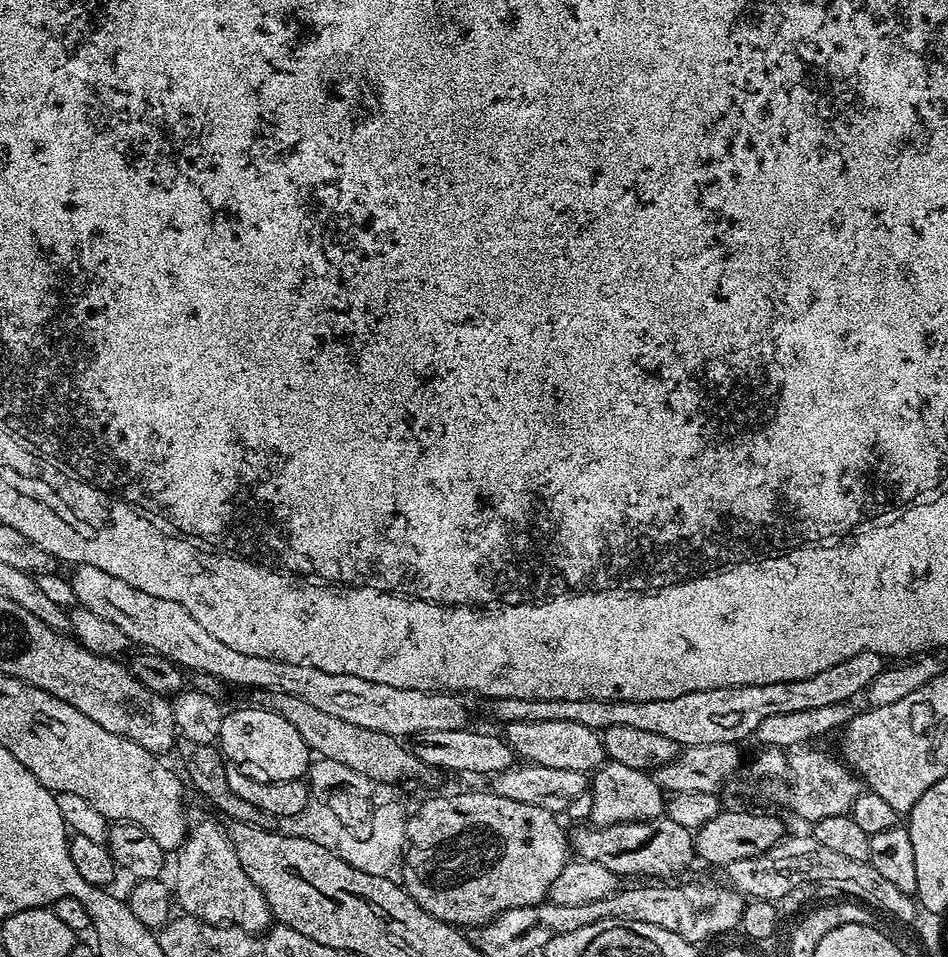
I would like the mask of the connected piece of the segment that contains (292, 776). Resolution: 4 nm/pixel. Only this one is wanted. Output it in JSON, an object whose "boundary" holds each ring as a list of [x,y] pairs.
{"boundary":[[[263,706],[229,711],[222,722],[218,748],[224,751],[223,759],[227,763],[243,768],[245,774],[255,780],[298,780],[307,773],[310,763],[310,753],[306,742],[302,742],[302,734],[298,734],[286,718]]]}

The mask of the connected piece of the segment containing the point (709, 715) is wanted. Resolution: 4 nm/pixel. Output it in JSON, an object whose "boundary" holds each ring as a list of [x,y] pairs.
{"boundary":[[[859,652],[858,654],[854,654],[850,658],[846,658],[842,662],[838,662],[838,666],[830,666],[830,670],[818,670],[818,674],[814,674],[810,678],[798,678],[797,680],[791,680],[790,682],[770,682],[769,684],[735,684],[732,688],[707,688],[706,690],[698,690],[697,692],[691,692],[690,694],[678,694],[678,698],[658,698],[657,700],[603,700],[602,698],[495,698],[491,701],[492,704],[492,716],[496,720],[501,720],[504,726],[509,724],[513,724],[514,722],[578,722],[578,726],[590,726],[590,730],[594,730],[595,732],[603,734],[606,730],[610,730],[610,726],[631,726],[636,728],[637,730],[647,730],[650,734],[662,734],[665,738],[670,738],[670,742],[674,742],[675,744],[681,745],[684,748],[697,748],[698,746],[710,746],[711,744],[734,744],[739,745],[741,743],[740,740],[744,740],[747,736],[751,737],[758,730],[758,726],[762,726],[762,722],[766,722],[766,718],[771,718],[774,714],[795,714],[797,710],[818,710],[822,706],[834,706],[835,704],[847,704],[849,702],[855,701],[855,696],[858,697],[865,691],[865,689],[871,686],[871,683],[874,682],[874,678],[878,676],[878,674],[883,671],[886,667],[885,657],[878,655],[877,652]]]}

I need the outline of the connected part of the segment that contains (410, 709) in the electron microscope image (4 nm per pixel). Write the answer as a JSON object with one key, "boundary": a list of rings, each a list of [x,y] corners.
{"boundary":[[[78,564],[73,572],[76,573],[71,573],[70,579],[79,607],[90,610],[90,614],[98,614],[98,618],[106,618],[106,622],[114,622],[133,645],[141,644],[141,649],[157,652],[189,673],[212,676],[225,685],[261,688],[264,694],[290,694],[334,718],[354,722],[354,726],[366,726],[366,730],[382,730],[382,734],[397,738],[415,738],[421,732],[433,730],[458,730],[469,723],[465,699],[459,695],[406,690],[382,682],[370,682],[366,678],[354,678],[354,674],[330,674],[318,670],[314,664],[295,664],[258,658],[258,654],[242,654],[242,650],[233,650],[218,642],[214,634],[206,634],[204,627],[187,610],[182,610],[178,602],[134,590],[134,586],[122,582],[122,578],[114,578],[114,574],[98,570],[98,566]]]}

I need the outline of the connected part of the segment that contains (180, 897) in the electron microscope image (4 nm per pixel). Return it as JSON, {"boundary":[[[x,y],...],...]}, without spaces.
{"boundary":[[[200,824],[196,829],[187,833],[186,839],[180,845],[175,853],[176,859],[176,888],[174,884],[174,900],[181,904],[183,911],[189,916],[195,916],[197,920],[205,920],[208,924],[219,924],[244,928],[248,932],[257,934],[263,933],[270,924],[270,913],[268,903],[262,894],[262,890],[258,890],[258,886],[254,886],[254,882],[250,882],[250,878],[246,874],[246,870],[242,870],[242,862],[238,862],[238,854],[233,848],[231,839],[216,824]]]}

